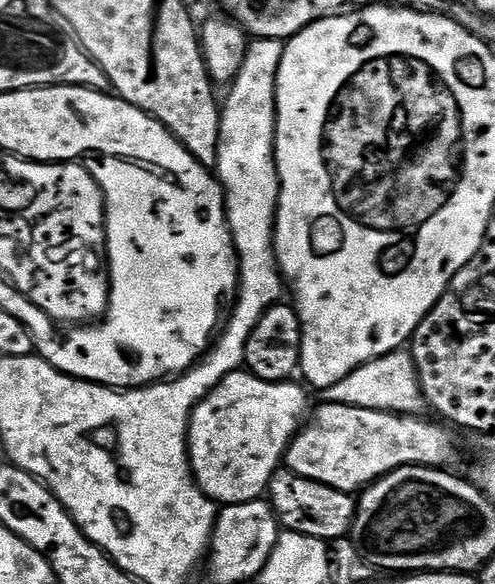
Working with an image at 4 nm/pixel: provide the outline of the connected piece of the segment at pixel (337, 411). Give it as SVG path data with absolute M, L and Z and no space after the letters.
M322 403L285 451L284 466L299 473L299 477L331 485L331 489L357 493L400 467L445 469L457 459L454 432L440 422L428 423L417 415L399 415L396 411Z

